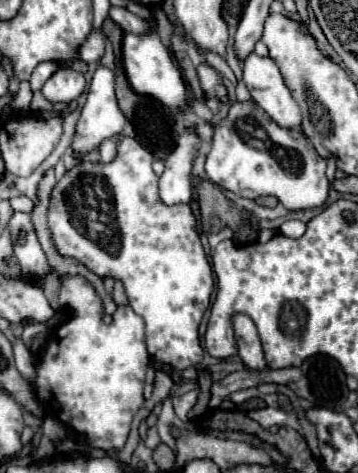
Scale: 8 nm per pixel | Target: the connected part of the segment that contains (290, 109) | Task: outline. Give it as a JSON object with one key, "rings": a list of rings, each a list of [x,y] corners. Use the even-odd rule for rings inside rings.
{"rings":[[[251,53],[245,59],[243,81],[251,93],[251,99],[281,127],[293,129],[301,125],[299,105],[291,97],[283,83],[283,77],[271,57],[259,57]]]}

